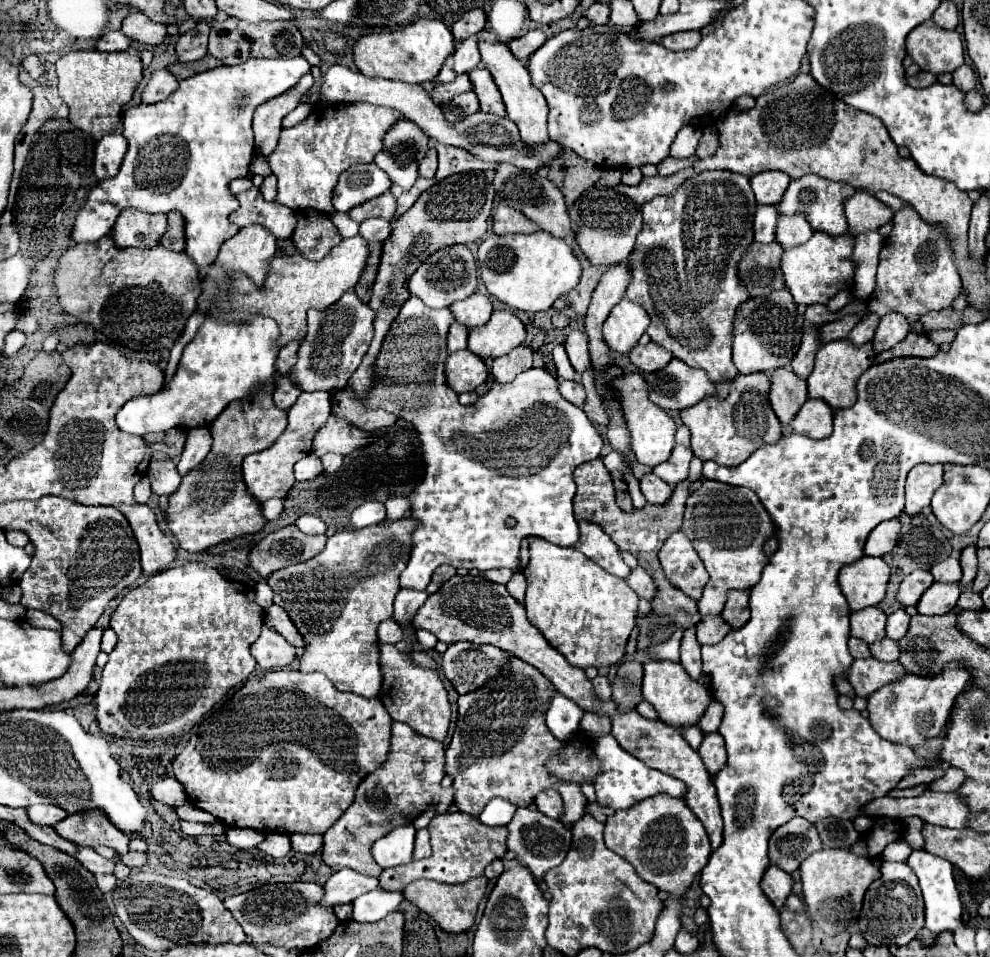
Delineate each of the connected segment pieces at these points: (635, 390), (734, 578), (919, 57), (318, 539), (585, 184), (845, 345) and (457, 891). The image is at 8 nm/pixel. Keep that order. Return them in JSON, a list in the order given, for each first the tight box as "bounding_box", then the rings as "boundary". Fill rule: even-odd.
[{"bounding_box":[610,374,676,468],"boundary":[[[624,374],[616,380],[610,382],[610,388],[614,392],[614,396],[620,400],[622,410],[624,410],[624,418],[626,418],[626,426],[632,434],[632,452],[636,456],[638,462],[654,468],[662,462],[666,462],[672,454],[674,448],[674,432],[676,432],[676,424],[674,420],[656,404],[652,404],[648,400],[648,388],[646,382],[640,374]]]},{"bounding_box":[680,480,776,616],"boundary":[[[702,480],[686,500],[680,530],[692,540],[694,550],[710,574],[702,598],[698,600],[698,612],[708,616],[722,612],[728,590],[750,590],[758,584],[764,566],[770,562],[770,556],[764,554],[762,546],[776,532],[776,526],[752,490]]]},{"bounding_box":[906,20,964,72],"boundary":[[[932,20],[922,22],[906,38],[908,56],[926,72],[954,72],[964,64],[964,48],[956,30],[942,30]]]},{"bounding_box":[250,526,326,578],"boundary":[[[286,526],[268,534],[260,544],[250,552],[250,566],[262,576],[268,578],[272,572],[306,562],[314,558],[326,546],[326,536],[308,536],[296,526]]]},{"bounding_box":[548,150,600,208],"boundary":[[[566,150],[560,158],[552,162],[548,172],[548,180],[560,188],[568,208],[584,190],[592,188],[598,178],[600,178],[598,166],[590,164],[590,160],[574,156],[574,152],[570,150]]]},{"bounding_box":[808,338,874,410],"boundary":[[[844,338],[824,344],[816,354],[816,364],[808,378],[808,396],[824,400],[834,410],[850,408],[856,402],[856,380],[860,378],[862,372],[866,372],[872,366],[872,358],[874,358],[874,348],[870,342],[862,344],[860,348],[850,342],[852,342],[850,338]]]},{"bounding_box":[404,876,488,934],"boundary":[[[480,876],[476,880],[468,880],[466,884],[442,884],[442,882],[434,882],[434,880],[414,880],[404,888],[404,898],[410,900],[414,906],[418,906],[422,912],[426,912],[430,918],[434,918],[438,922],[438,926],[446,932],[452,934],[460,934],[470,930],[470,926],[474,924],[476,918],[476,910],[480,900],[484,898],[488,886],[488,878]]]}]

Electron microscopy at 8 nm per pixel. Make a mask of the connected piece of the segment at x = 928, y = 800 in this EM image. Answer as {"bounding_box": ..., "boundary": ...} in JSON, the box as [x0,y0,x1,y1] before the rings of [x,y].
{"bounding_box":[864,790,970,828],"boundary":[[[926,790],[916,798],[876,798],[872,800],[864,812],[869,817],[890,816],[890,818],[908,818],[918,816],[928,824],[946,826],[946,828],[964,828],[970,818],[966,802],[958,798],[956,792],[930,792]]]}

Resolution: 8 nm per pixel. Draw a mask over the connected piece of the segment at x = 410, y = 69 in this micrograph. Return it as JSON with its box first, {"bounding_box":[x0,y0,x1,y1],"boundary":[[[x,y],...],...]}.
{"bounding_box":[354,18,454,84],"boundary":[[[416,18],[402,30],[396,32],[370,32],[360,36],[354,46],[354,64],[368,78],[390,78],[408,84],[432,82],[444,60],[454,50],[454,37],[448,26],[436,18]]]}

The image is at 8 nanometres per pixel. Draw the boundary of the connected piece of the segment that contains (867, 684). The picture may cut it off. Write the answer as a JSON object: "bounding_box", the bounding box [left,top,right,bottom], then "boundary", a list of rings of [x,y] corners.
{"bounding_box":[848,658,910,698],"boundary":[[[866,658],[866,660],[854,660],[848,680],[856,696],[868,698],[882,686],[898,682],[908,674],[910,672],[906,672],[906,668],[900,662],[880,662],[876,658]]]}

